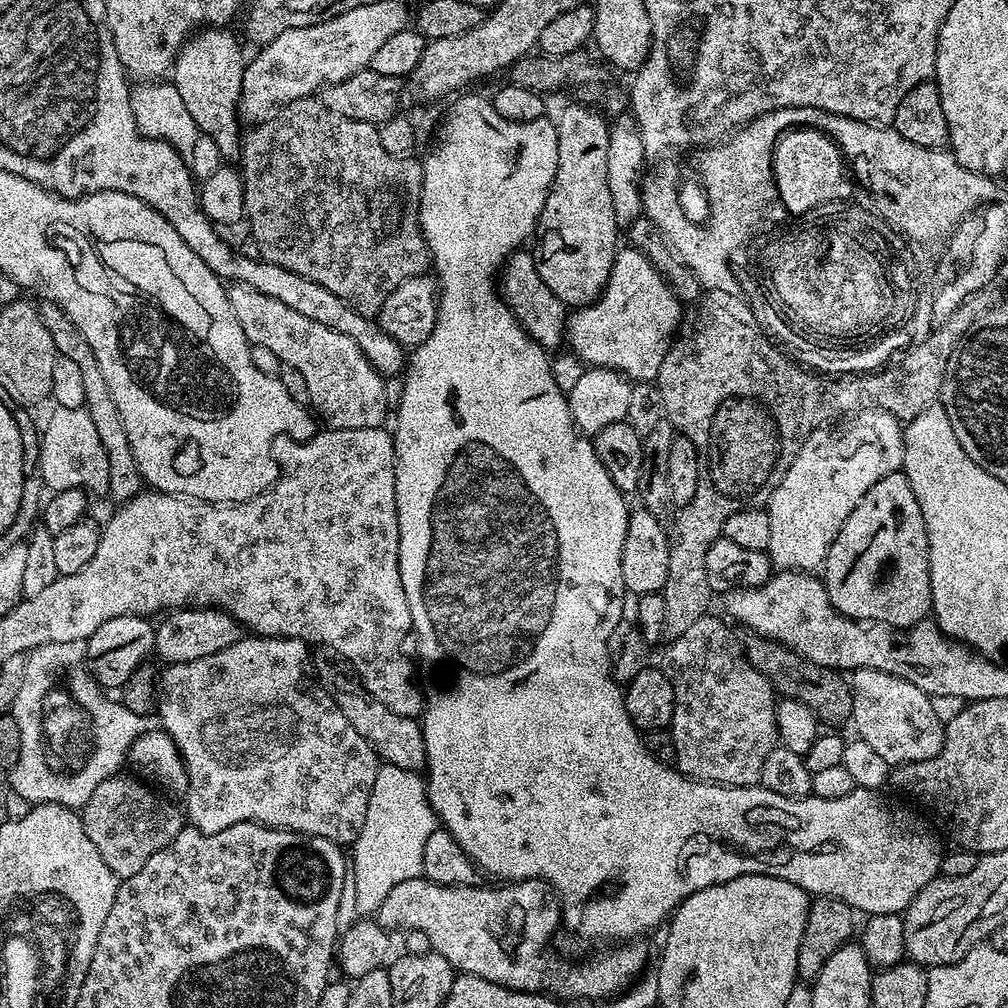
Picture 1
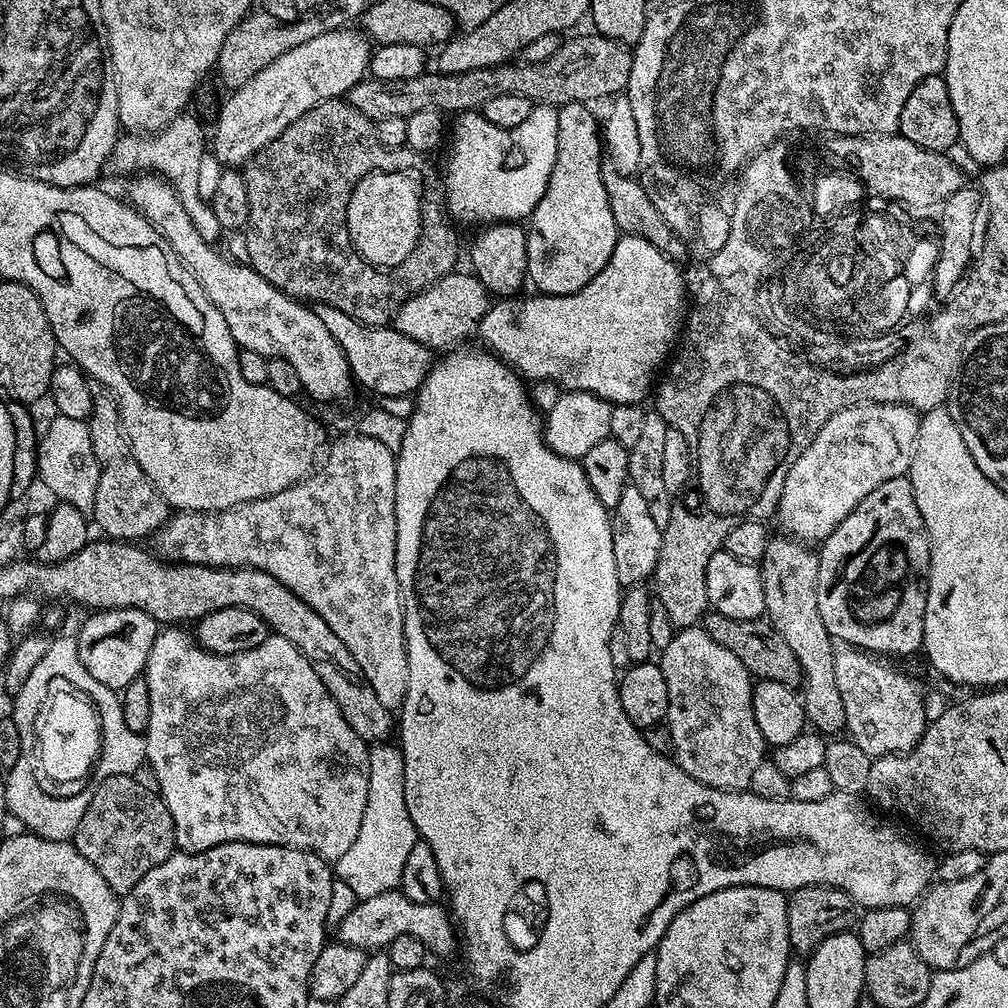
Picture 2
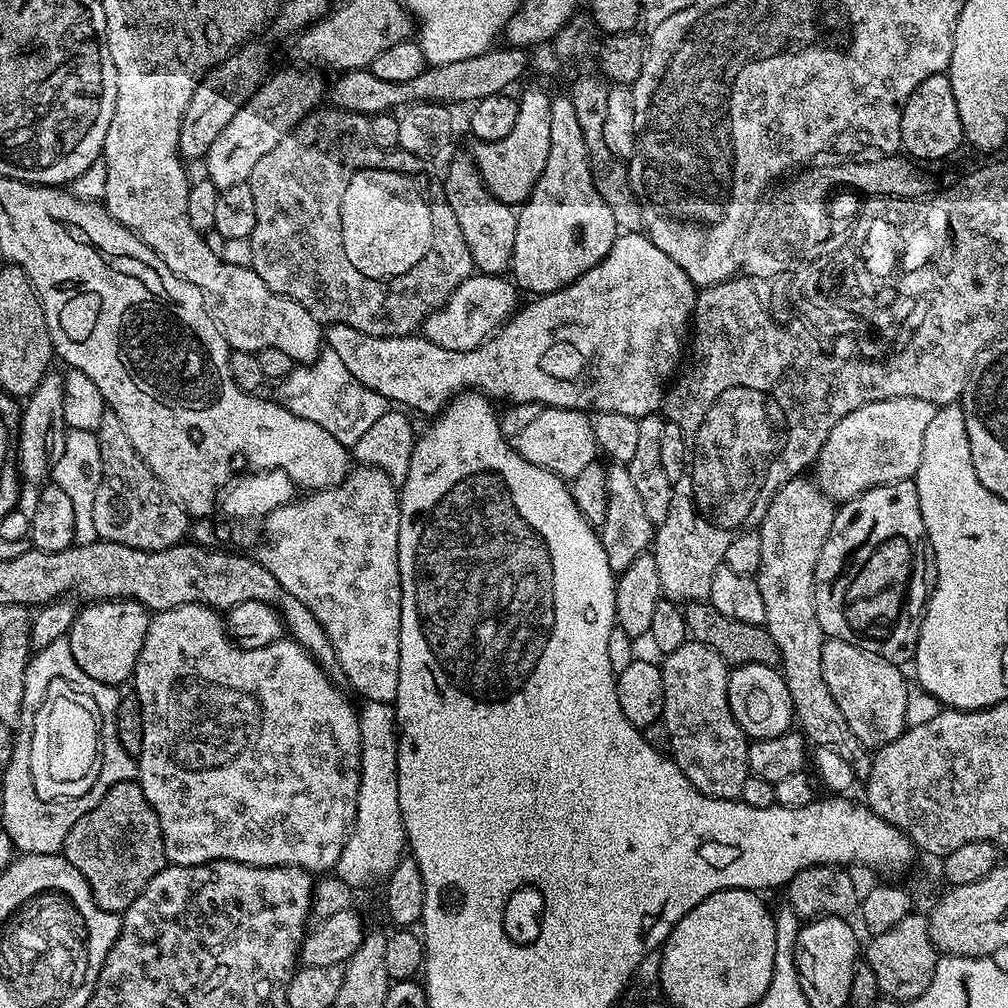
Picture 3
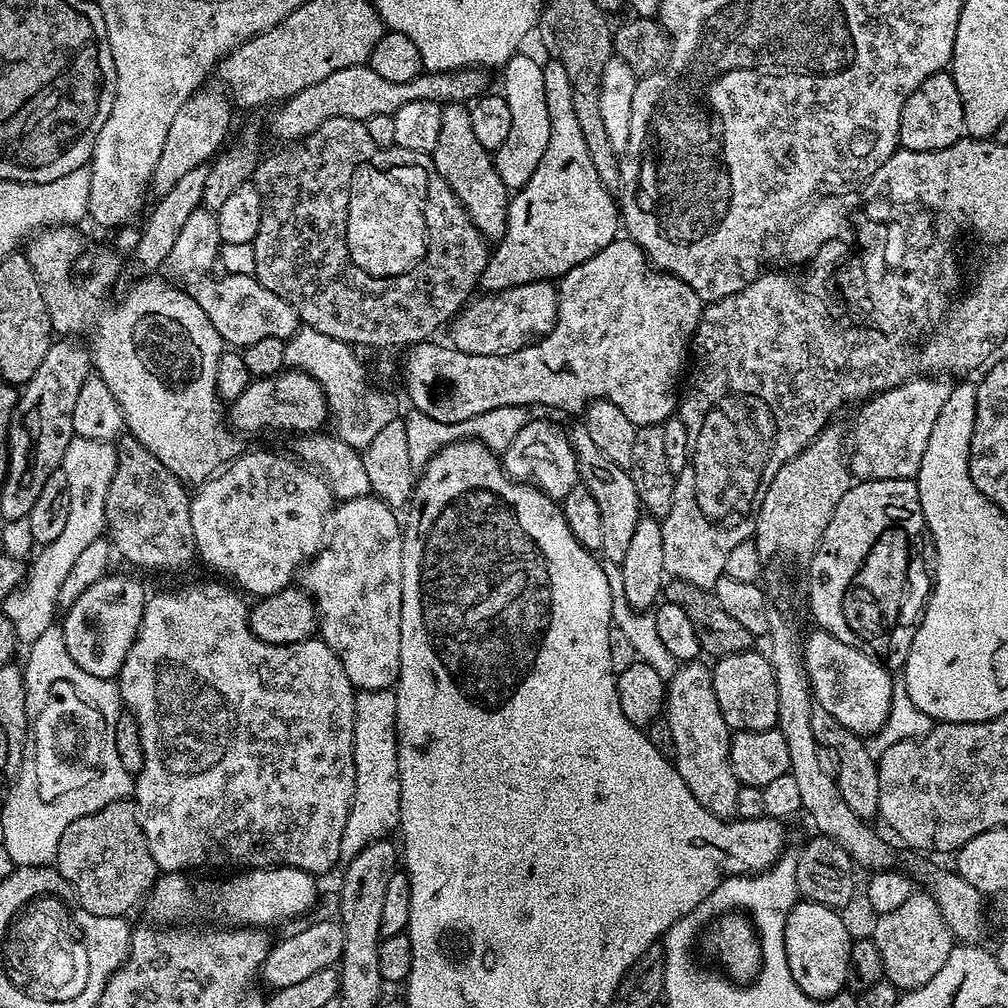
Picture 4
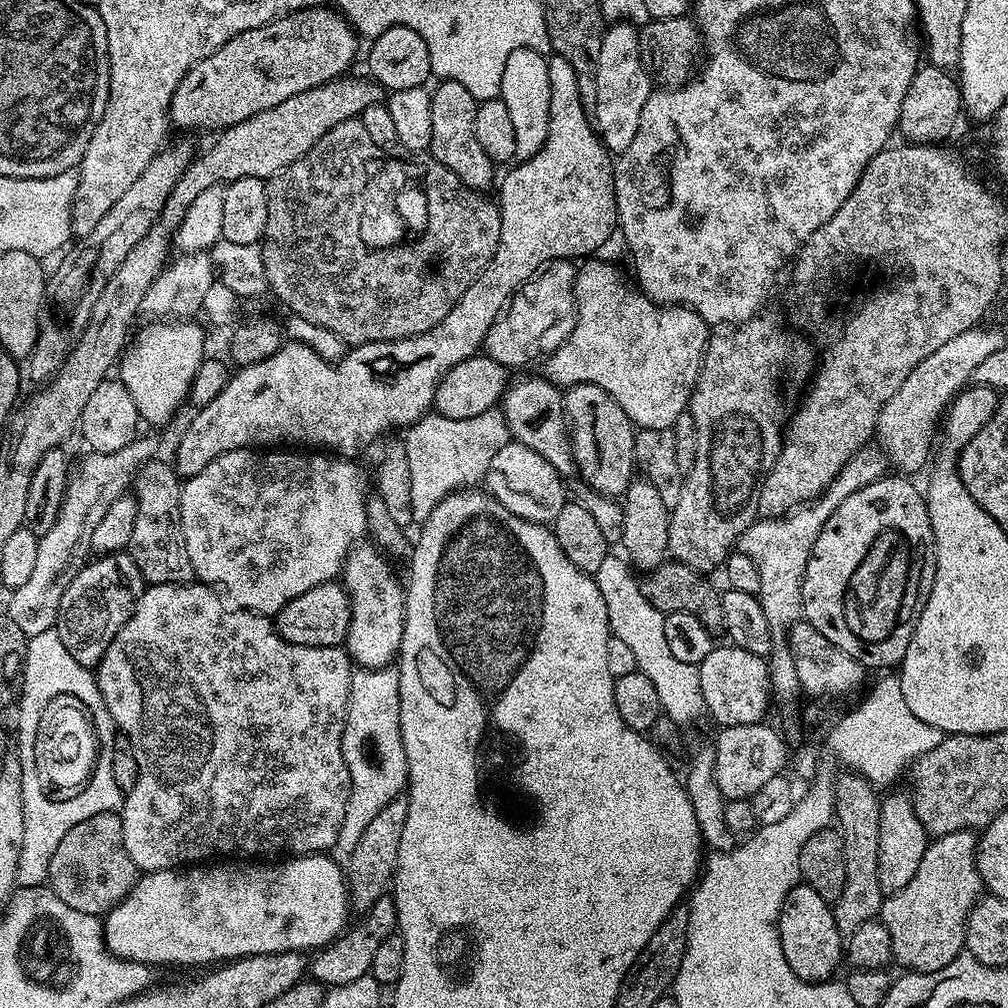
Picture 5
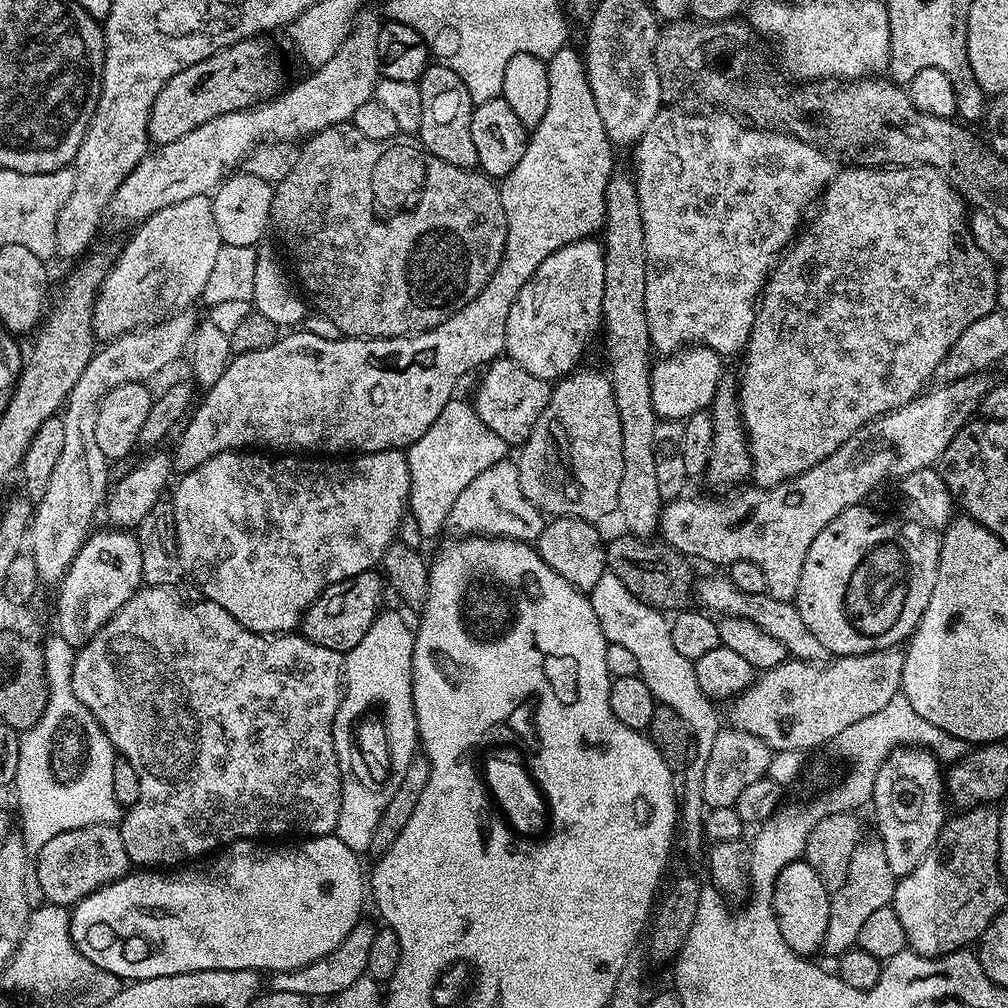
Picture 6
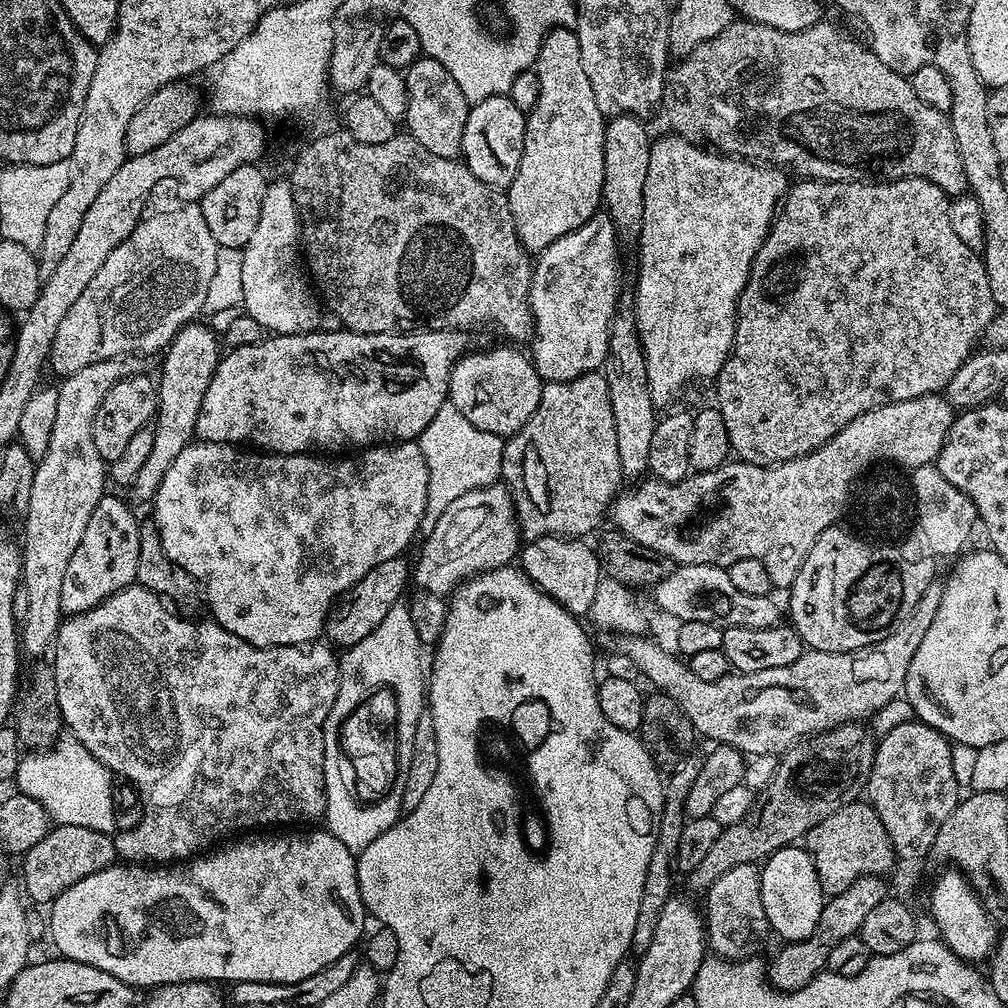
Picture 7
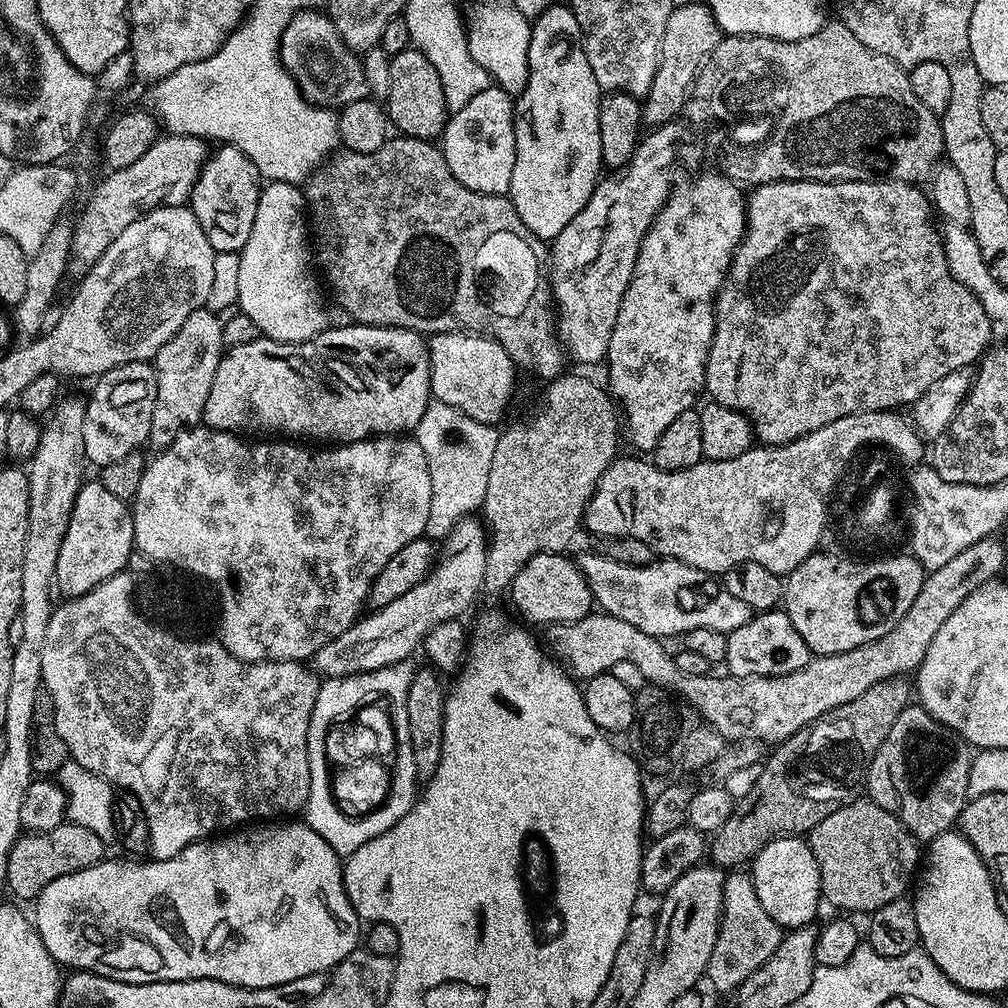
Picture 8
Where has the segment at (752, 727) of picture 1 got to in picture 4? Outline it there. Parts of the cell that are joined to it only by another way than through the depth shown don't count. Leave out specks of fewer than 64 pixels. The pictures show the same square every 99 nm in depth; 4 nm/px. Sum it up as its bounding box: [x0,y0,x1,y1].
[666,663,742,820]

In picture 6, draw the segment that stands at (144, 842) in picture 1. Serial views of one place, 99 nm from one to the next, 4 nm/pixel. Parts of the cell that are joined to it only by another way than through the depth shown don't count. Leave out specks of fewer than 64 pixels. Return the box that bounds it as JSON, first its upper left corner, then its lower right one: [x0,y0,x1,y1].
[34,824,130,906]

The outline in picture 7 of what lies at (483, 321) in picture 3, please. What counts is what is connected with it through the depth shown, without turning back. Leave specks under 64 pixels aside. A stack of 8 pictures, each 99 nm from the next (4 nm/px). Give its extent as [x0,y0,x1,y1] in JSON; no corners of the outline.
[528,214,620,381]

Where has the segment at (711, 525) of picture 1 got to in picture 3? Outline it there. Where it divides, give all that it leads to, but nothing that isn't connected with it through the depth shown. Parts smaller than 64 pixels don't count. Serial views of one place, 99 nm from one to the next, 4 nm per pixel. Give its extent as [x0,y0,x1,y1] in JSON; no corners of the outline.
[650,514,729,602]

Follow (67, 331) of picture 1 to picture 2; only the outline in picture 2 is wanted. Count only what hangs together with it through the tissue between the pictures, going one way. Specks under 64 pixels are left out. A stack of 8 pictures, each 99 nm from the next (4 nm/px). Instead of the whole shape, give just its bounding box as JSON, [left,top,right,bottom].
[87,384,170,542]

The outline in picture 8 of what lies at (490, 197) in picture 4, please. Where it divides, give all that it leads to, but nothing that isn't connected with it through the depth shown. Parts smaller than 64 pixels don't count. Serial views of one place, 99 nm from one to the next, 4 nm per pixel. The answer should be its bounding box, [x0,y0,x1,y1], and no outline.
[386,46,450,141]

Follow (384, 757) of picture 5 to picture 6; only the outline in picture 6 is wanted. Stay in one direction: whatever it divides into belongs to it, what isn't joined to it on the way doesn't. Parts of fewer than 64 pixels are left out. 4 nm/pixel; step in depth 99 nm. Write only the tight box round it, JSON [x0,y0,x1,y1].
[334,611,420,854]

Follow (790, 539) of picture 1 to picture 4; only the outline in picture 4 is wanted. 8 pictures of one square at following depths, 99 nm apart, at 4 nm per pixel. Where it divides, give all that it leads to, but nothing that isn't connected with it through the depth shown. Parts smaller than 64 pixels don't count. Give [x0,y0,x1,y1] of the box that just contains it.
[850,378,952,481]

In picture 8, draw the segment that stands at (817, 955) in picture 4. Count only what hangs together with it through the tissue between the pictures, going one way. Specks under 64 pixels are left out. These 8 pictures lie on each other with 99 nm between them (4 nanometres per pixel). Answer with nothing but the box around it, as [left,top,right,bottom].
[750,836,822,929]

